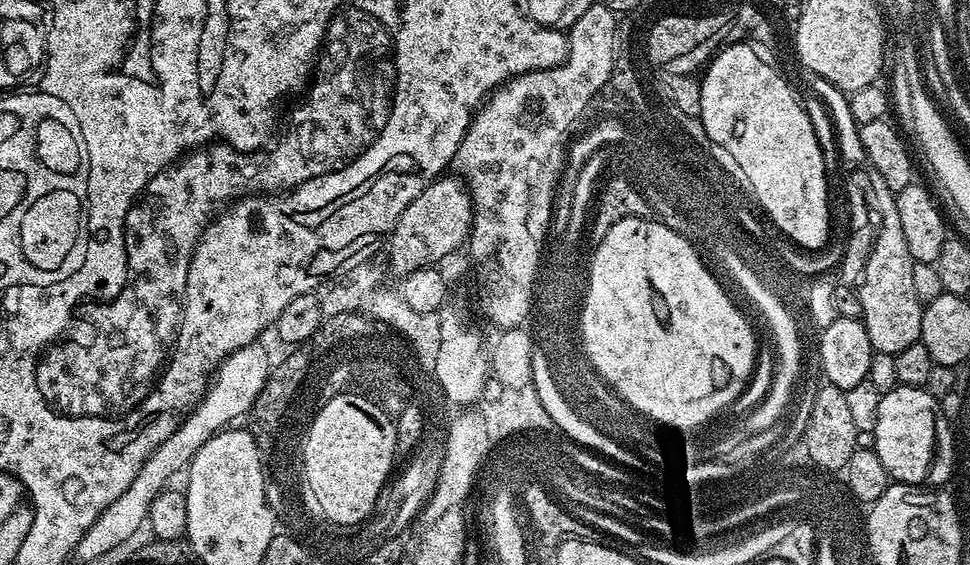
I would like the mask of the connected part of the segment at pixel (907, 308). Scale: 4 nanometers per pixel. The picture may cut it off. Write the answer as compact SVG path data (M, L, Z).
M874 210L878 217L878 231L872 244L872 252L865 263L858 295L862 306L862 323L877 353L895 354L920 339L920 313L922 299L916 293L917 265L906 246L906 234L902 234L902 222L898 212Z

